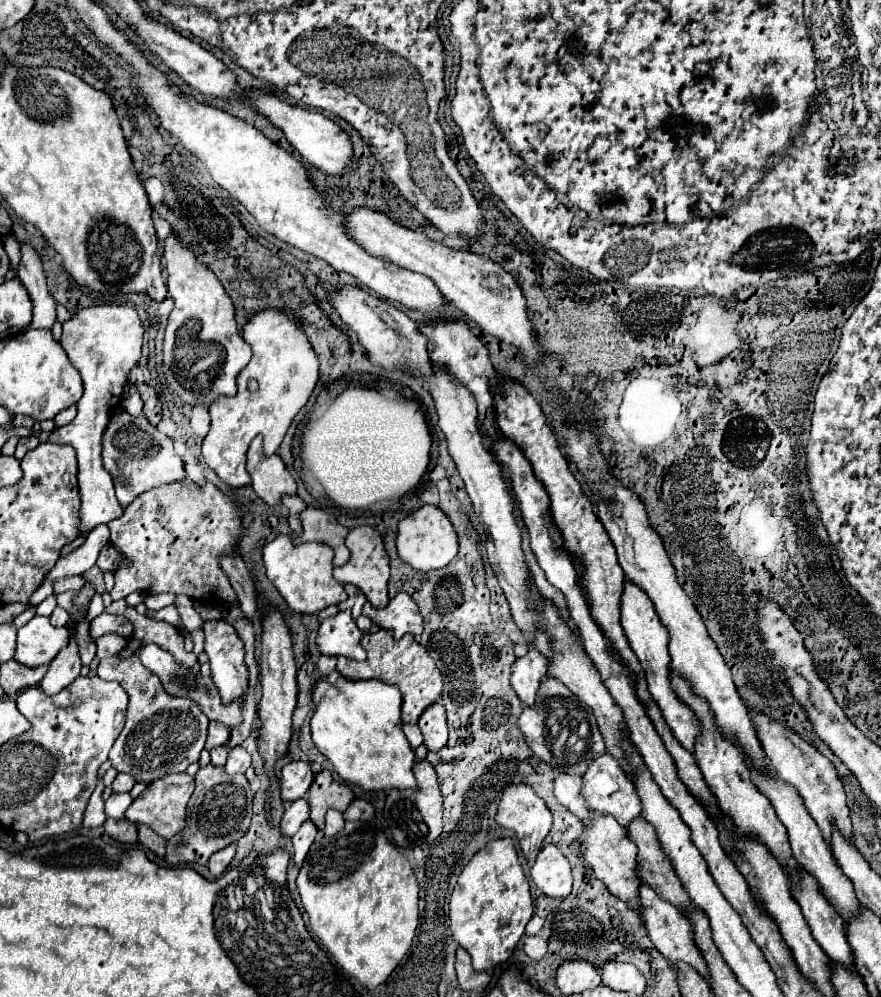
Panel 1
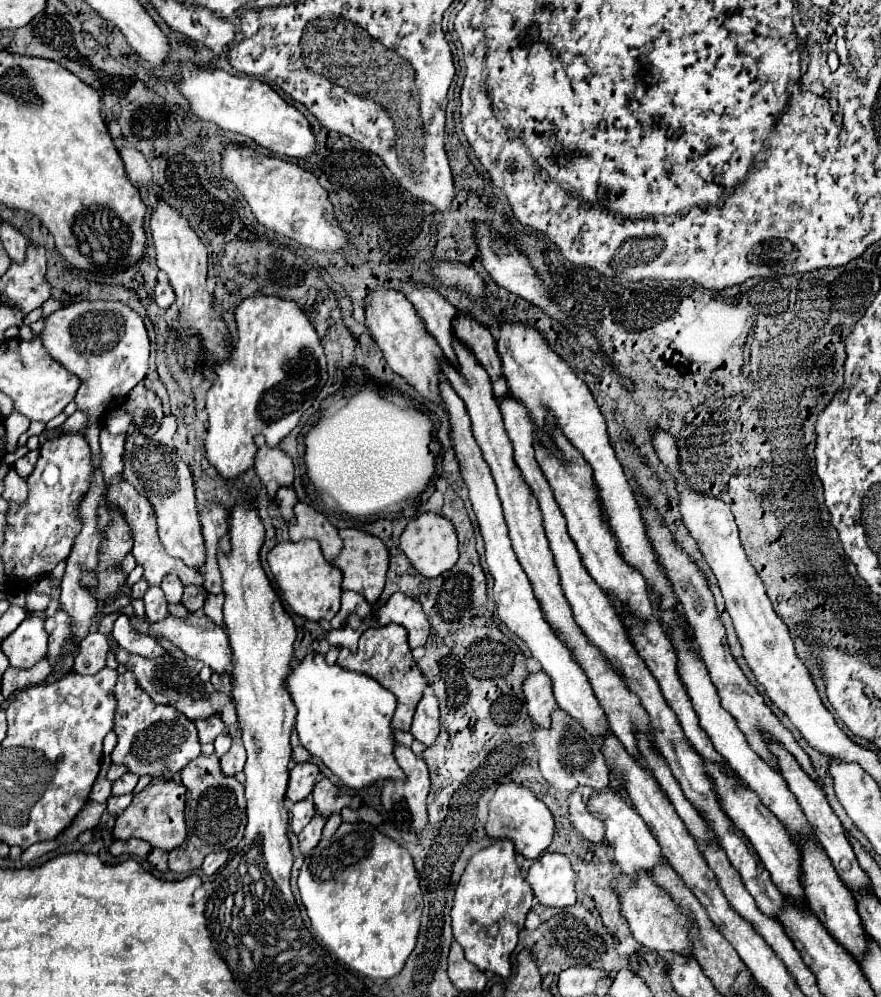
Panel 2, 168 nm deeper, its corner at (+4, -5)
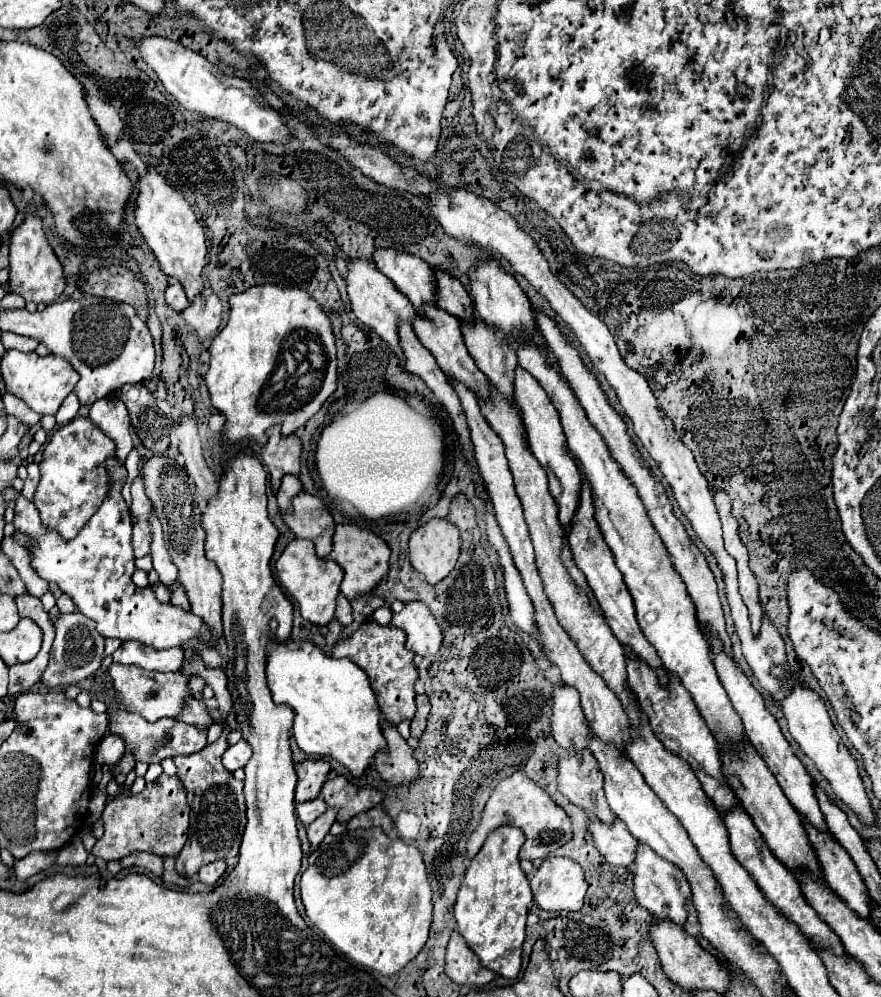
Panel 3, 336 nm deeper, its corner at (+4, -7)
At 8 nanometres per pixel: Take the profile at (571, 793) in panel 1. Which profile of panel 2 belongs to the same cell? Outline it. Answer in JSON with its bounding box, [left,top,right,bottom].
[568,787,608,843]

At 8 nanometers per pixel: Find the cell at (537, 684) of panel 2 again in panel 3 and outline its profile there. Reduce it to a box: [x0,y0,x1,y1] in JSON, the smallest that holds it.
[550,685,588,753]

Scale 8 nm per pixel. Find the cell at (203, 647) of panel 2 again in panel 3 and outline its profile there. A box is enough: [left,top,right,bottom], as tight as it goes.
[14,457,212,649]

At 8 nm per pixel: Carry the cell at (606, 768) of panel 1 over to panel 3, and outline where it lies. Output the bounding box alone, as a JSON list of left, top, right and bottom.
[632,845,690,925]

